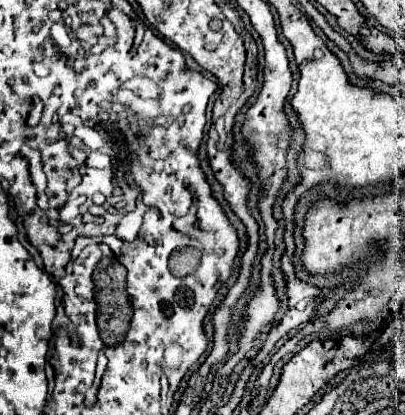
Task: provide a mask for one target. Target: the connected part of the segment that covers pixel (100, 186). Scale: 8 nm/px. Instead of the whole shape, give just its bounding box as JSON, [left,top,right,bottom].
[74,166,114,199]

